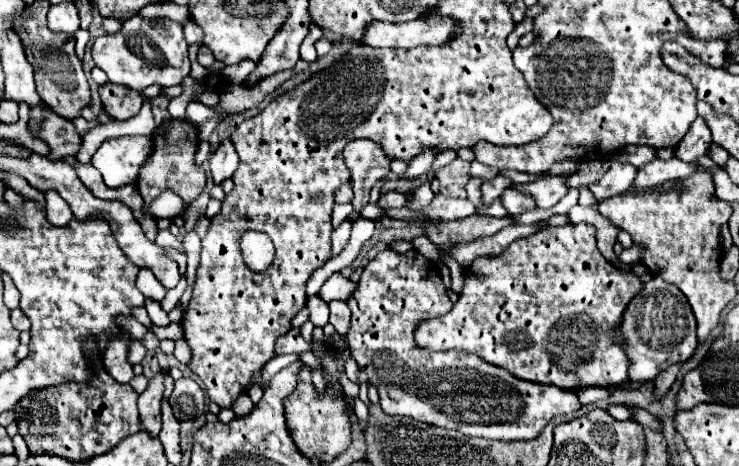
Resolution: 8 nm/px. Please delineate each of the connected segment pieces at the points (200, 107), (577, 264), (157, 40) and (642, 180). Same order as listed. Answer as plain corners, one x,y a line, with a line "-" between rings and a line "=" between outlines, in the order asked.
190,102
186,108
186,122
194,122
194,126
200,126
202,122
206,122
208,118
218,116
214,108
208,108
200,102
=
568,224
542,228
530,238
512,242
500,256
480,256
466,270
464,290
454,308
440,318
416,328
416,342
428,350
464,350
500,366
516,378
536,384
552,384
562,390
574,386
616,386
628,382
630,358
624,354
622,338
614,330
622,322
628,302
642,290
636,274
616,268
596,246
596,228
590,224
=
134,16
122,24
120,32
96,38
92,44
92,58
96,66
108,74
110,82
124,84
136,92
142,92
150,84
176,86
184,80
184,74
190,72
188,42
182,28
184,26
180,22
168,18
146,20
142,16
=
678,158
672,160
652,160
648,164
642,164
640,174
636,174
636,182
632,182
632,188
636,192
646,192
652,188
662,186
664,182
676,180
676,178
686,178
696,172
694,162
680,162

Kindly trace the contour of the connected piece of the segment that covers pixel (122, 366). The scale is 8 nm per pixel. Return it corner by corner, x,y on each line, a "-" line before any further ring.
114,336
108,340
108,346
104,350
104,370
120,383
129,383
134,377
132,365
128,362
128,350
130,350
130,338
126,336

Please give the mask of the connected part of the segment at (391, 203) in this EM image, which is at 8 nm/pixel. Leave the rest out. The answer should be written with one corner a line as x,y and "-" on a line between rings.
386,192
386,194
382,194
378,198
378,206
386,208
386,210
400,208
400,206
404,206
404,202
406,202
406,196
400,194
400,192

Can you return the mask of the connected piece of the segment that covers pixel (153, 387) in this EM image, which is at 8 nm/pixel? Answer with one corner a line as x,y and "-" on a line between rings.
156,374
148,388
140,394
138,398
138,410
140,410
140,420
142,420
142,430
152,434
154,438
160,432
160,400
164,394
164,376

